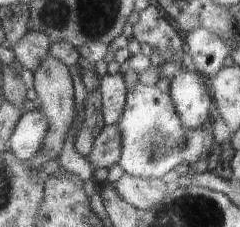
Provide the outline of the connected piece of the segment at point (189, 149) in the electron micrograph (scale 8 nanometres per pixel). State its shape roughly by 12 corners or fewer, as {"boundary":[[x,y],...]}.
{"boundary":[[138,83],[120,127],[126,174],[162,179],[209,159],[171,89]]}

